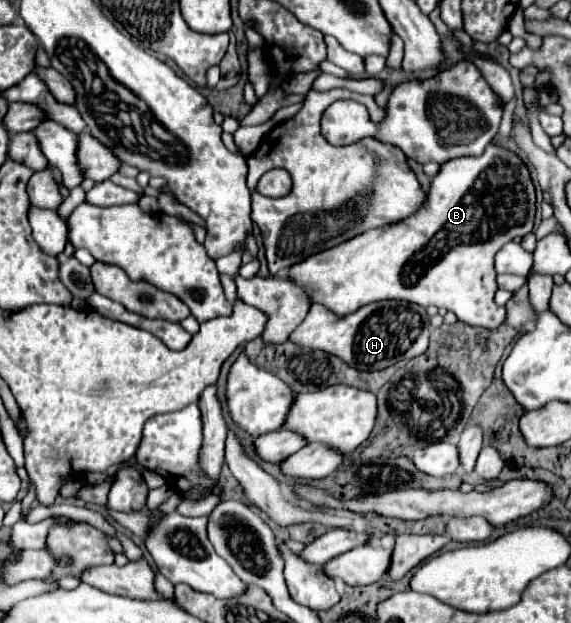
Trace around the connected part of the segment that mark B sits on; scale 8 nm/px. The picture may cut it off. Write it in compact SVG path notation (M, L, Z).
M490 144L478 158L458 158L442 164L428 190L428 202L418 214L412 214L396 224L368 230L348 242L342 242L326 252L294 264L288 276L300 286L312 304L322 304L338 316L346 316L368 302L380 300L406 300L428 306L444 306L452 310L458 320L482 328L498 328L504 320L504 306L494 304L496 272L494 254L516 236L532 232L536 214L536 192L526 164L500 146Z

